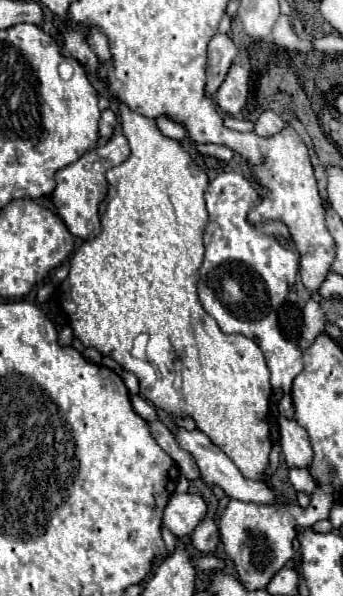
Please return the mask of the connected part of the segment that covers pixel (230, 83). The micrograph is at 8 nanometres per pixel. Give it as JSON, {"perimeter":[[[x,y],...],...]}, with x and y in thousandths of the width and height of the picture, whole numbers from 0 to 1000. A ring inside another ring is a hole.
{"perimeter":[[[673,109],[650,143],[633,153],[633,176],[662,193],[691,193],[726,159],[726,122],[703,109]]]}

